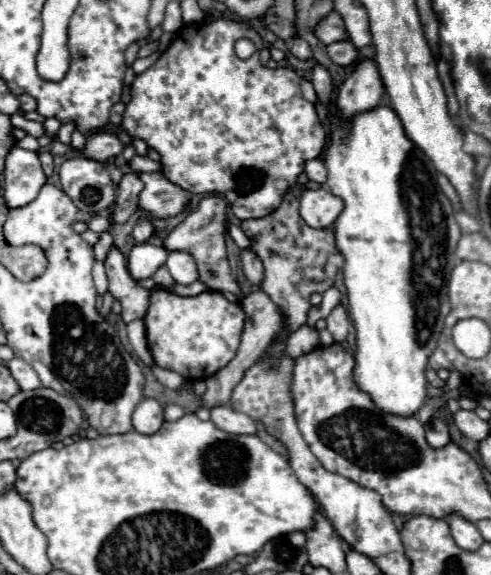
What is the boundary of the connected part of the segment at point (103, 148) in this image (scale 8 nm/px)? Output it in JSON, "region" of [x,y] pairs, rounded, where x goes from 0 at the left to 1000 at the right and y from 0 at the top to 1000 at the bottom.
{"region":[[[196,231],[187,238],[179,238],[175,259],[167,263],[167,270],[196,277],[196,280],[220,280],[224,273],[240,273],[248,270],[257,249],[236,235],[236,231]]]}

